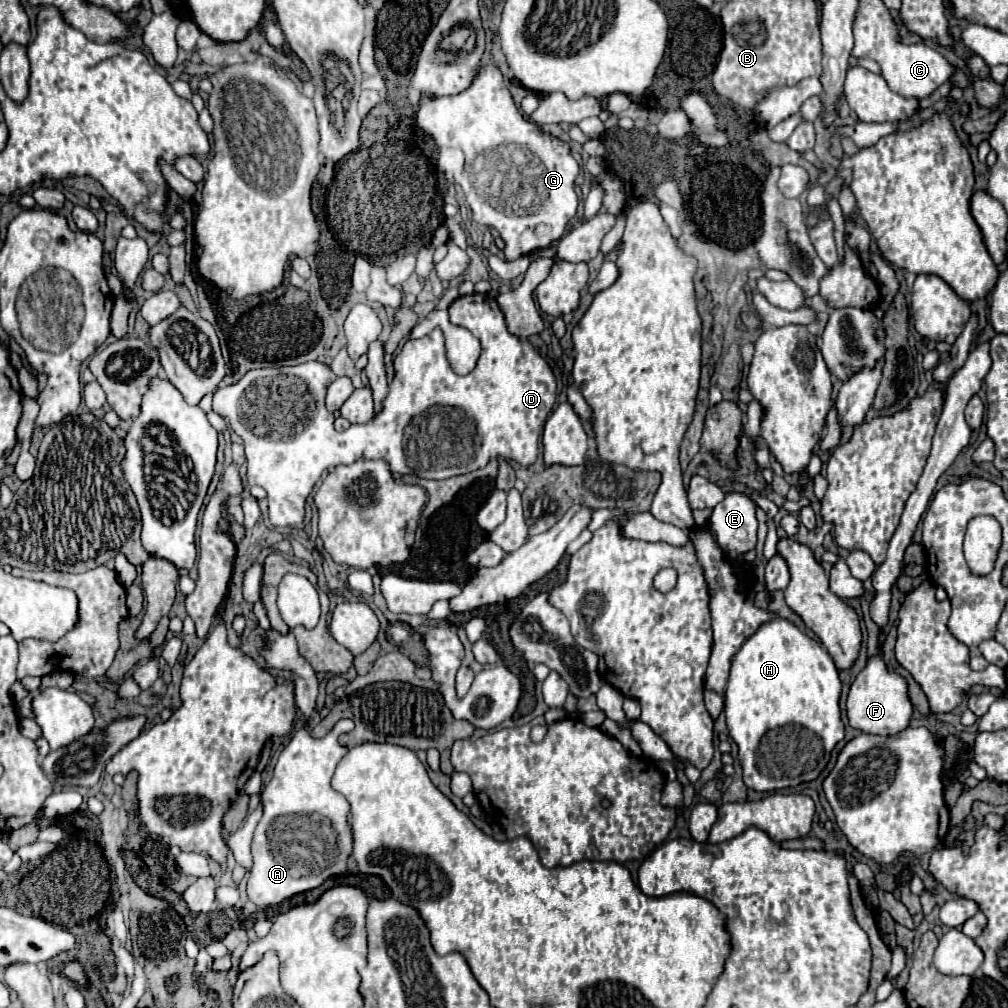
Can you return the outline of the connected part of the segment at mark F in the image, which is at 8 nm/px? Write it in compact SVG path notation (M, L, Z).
M880 655L870 659L866 667L858 673L854 683L850 685L846 699L846 715L850 727L862 733L882 735L882 737L900 733L902 729L908 727L912 717L912 703L906 695L906 681L896 673L888 673Z

